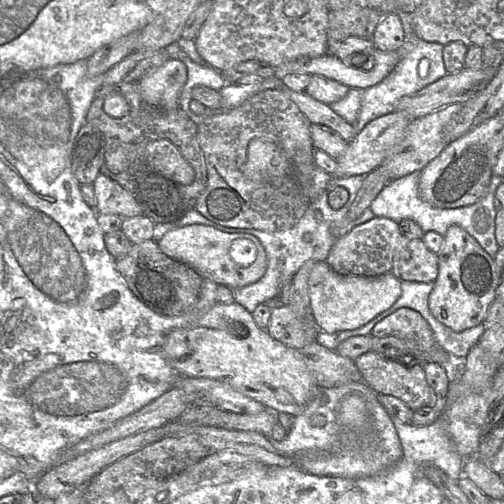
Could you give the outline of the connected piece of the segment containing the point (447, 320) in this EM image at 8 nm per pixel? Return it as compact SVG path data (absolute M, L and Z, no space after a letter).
M452 225L443 238L442 248L437 253L439 273L429 295L429 309L439 322L461 332L484 322L496 298L500 277L494 259L466 230Z

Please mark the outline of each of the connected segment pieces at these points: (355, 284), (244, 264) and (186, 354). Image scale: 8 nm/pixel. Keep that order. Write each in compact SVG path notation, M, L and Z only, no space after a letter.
M327 261L315 263L309 274L308 287L313 317L319 331L327 333L361 328L390 309L402 294L401 280L393 274L345 276L334 272Z
M190 225L168 231L158 242L169 258L196 270L204 280L230 289L258 282L267 270L267 256L260 241L246 233L225 233L204 225Z
M217 303L197 323L171 331L162 353L181 377L222 380L233 389L261 402L266 408L292 416L304 412L318 387L299 349L284 345L260 328L252 313L237 303Z

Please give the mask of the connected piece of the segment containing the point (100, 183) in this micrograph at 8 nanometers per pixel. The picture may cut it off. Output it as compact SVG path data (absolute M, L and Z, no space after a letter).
M100 173L93 183L93 189L97 214L116 214L123 219L142 214L134 197L109 177Z

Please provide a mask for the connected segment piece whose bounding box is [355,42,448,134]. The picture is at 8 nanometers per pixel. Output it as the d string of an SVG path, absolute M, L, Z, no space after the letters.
M419 42L415 49L410 54L405 56L404 59L399 62L396 69L390 73L380 84L362 92L361 107L355 124L356 133L358 134L363 131L370 122L394 112L403 112L397 110L397 104L400 100L403 98L420 96L422 93L426 93L444 80L447 75L448 74L446 72L443 59L443 46L439 44L426 44Z

